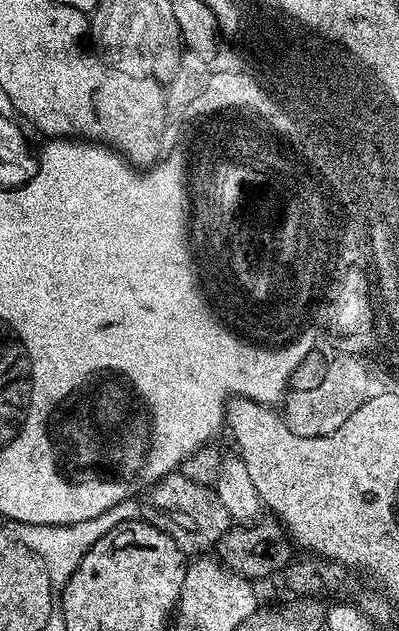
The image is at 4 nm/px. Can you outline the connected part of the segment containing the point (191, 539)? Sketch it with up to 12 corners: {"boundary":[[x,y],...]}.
{"boundary":[[176,470],[146,489],[145,516],[183,553],[210,553],[229,517],[214,487]]}

